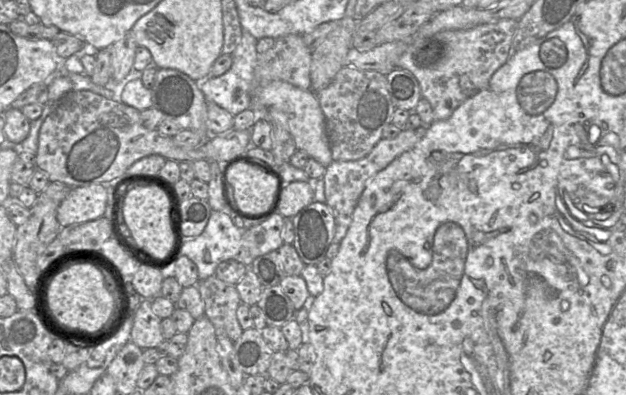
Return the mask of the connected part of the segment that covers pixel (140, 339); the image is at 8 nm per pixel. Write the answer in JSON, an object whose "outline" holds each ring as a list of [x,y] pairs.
{"outline":[[[141,300],[134,311],[131,341],[141,349],[157,348],[164,340],[161,318],[152,310],[151,300]]]}

